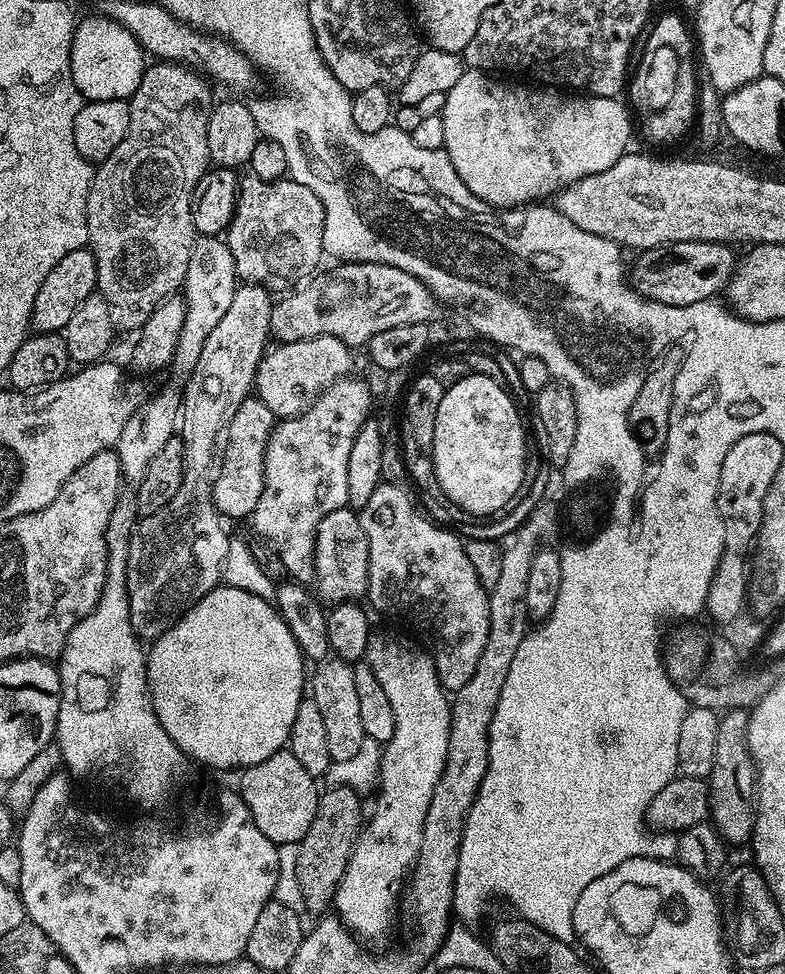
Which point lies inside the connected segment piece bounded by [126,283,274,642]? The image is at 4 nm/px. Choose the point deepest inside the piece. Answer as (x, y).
(176, 556)

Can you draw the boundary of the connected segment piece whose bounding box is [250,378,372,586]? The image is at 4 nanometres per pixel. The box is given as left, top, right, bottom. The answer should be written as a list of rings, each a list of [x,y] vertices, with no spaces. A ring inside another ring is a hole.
[[[345,378],[335,380],[300,416],[281,419],[273,428],[264,459],[264,489],[258,506],[252,512],[250,523],[256,527],[255,535],[267,542],[278,554],[288,576],[300,585],[311,585],[316,578],[314,554],[316,553],[316,527],[334,510],[348,504],[346,494],[346,466],[350,462],[350,449],[358,430],[368,419],[372,408],[372,392],[360,380]]]

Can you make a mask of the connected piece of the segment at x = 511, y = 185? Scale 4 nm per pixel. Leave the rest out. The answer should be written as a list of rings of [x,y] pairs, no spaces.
[[[468,68],[462,78],[458,78],[458,82],[444,93],[444,111],[440,113],[444,131],[443,149],[450,162],[454,162],[458,178],[462,178],[470,191],[482,198],[482,202],[497,210],[507,210],[543,201],[576,180],[614,166],[614,162],[629,151],[632,120],[619,104],[619,99],[569,94],[552,86],[512,89],[500,80],[503,79]]]

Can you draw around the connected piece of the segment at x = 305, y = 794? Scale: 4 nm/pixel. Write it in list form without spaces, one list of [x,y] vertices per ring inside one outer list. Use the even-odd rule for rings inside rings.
[[[290,750],[275,752],[266,758],[266,762],[243,769],[239,776],[238,794],[246,802],[246,810],[250,810],[254,826],[258,826],[258,830],[262,830],[262,834],[266,834],[272,844],[299,845],[306,830],[310,830],[310,822],[314,822],[320,801],[317,781],[302,767],[302,762],[298,762]]]

